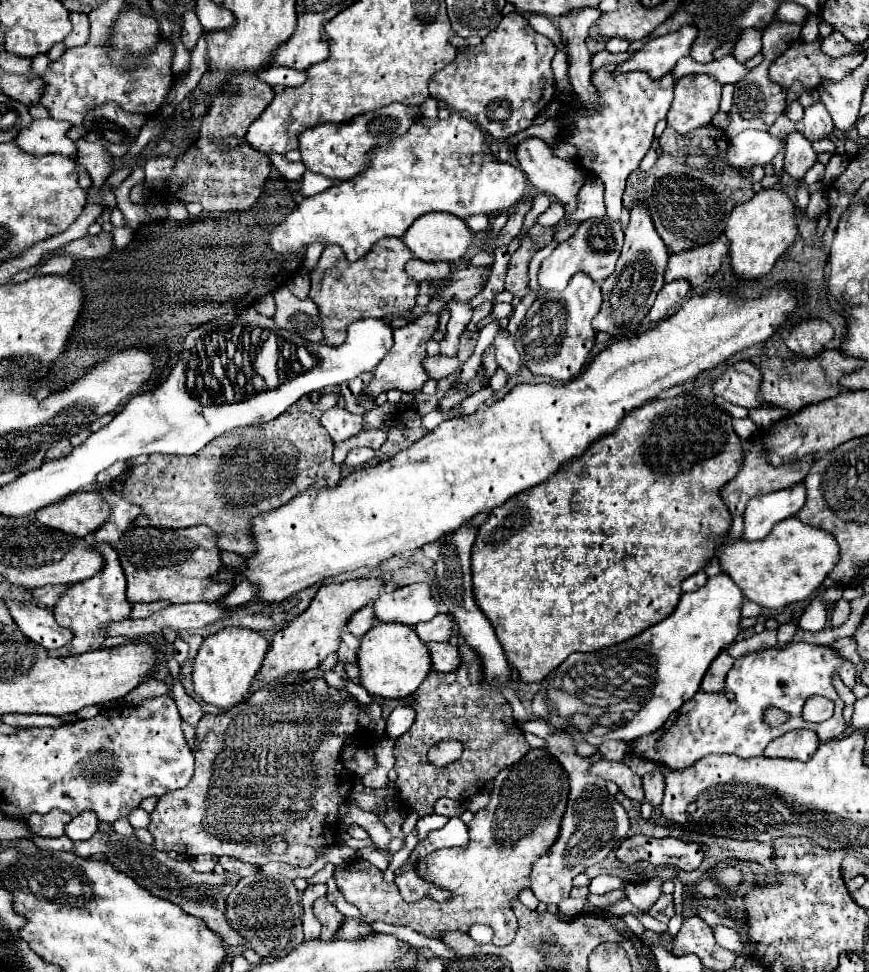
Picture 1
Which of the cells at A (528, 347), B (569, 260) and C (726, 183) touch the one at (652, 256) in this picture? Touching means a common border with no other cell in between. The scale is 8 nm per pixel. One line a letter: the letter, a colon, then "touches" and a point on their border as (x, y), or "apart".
A: touches (598, 310)
B: touches (618, 256)
C: touches (653, 222)

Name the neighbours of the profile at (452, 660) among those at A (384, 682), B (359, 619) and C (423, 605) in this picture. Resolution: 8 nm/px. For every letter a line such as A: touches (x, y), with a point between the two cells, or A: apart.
A: touches (430, 656)
B: apart
C: apart

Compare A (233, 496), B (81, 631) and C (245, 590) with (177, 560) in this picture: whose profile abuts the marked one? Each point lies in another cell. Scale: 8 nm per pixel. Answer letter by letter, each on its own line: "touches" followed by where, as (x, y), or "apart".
A: touches (184, 527)
B: touches (124, 574)
C: touches (229, 592)

